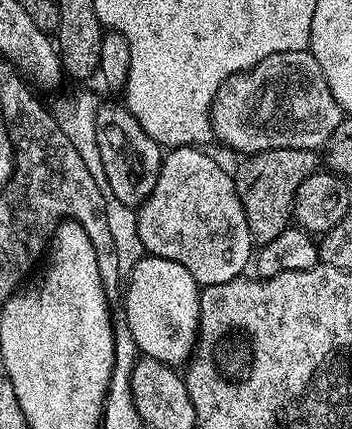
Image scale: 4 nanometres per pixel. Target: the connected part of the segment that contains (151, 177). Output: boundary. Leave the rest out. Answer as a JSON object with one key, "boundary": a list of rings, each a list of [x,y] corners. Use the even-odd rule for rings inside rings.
{"boundary":[[[120,105],[101,106],[96,112],[95,141],[102,159],[103,184],[117,206],[139,207],[155,194],[162,146],[146,135],[131,112]]]}

